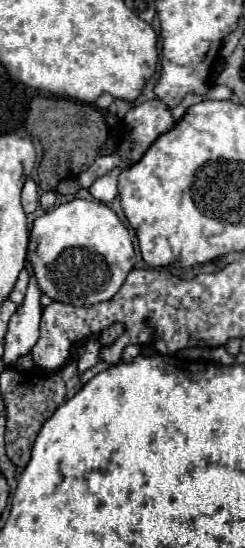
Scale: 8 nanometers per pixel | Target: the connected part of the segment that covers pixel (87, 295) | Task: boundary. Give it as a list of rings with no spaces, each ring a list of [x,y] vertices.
[[[71,200],[37,216],[27,249],[27,260],[41,294],[71,306],[93,306],[111,300],[135,266],[135,260],[131,260],[135,250],[127,228],[109,206],[91,200]]]

